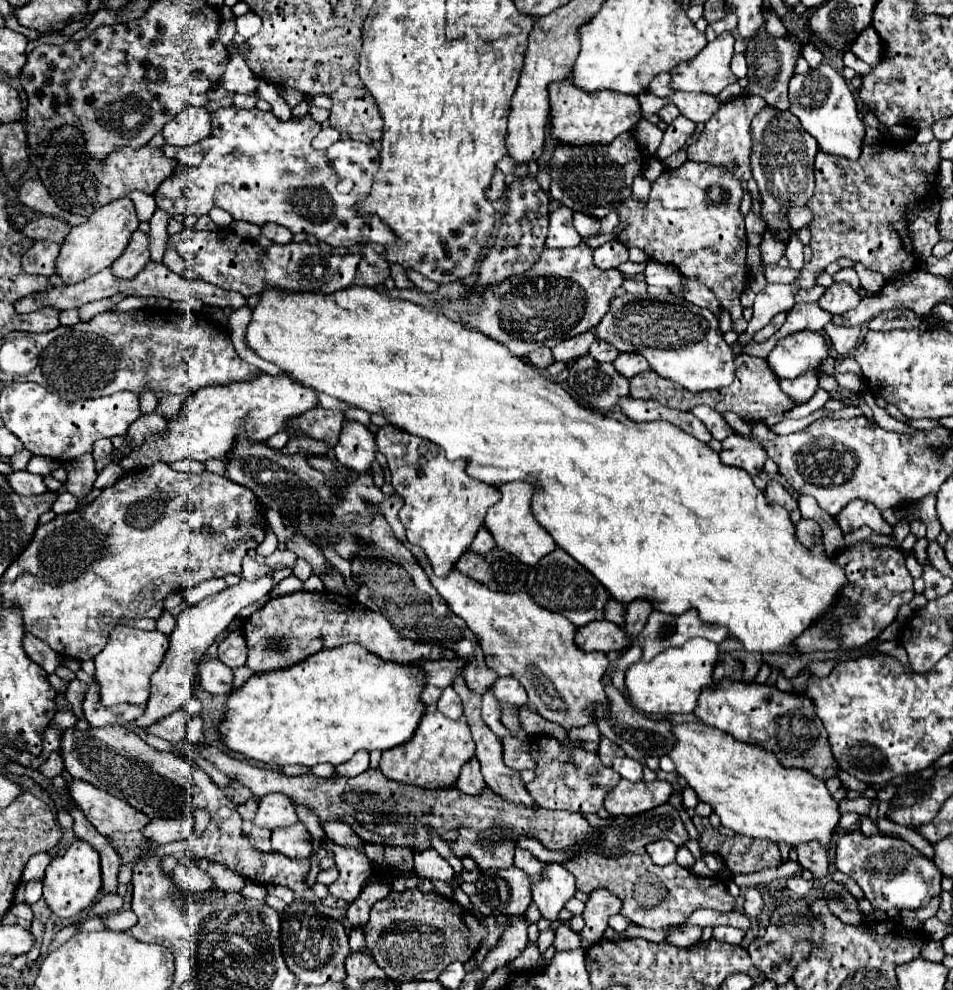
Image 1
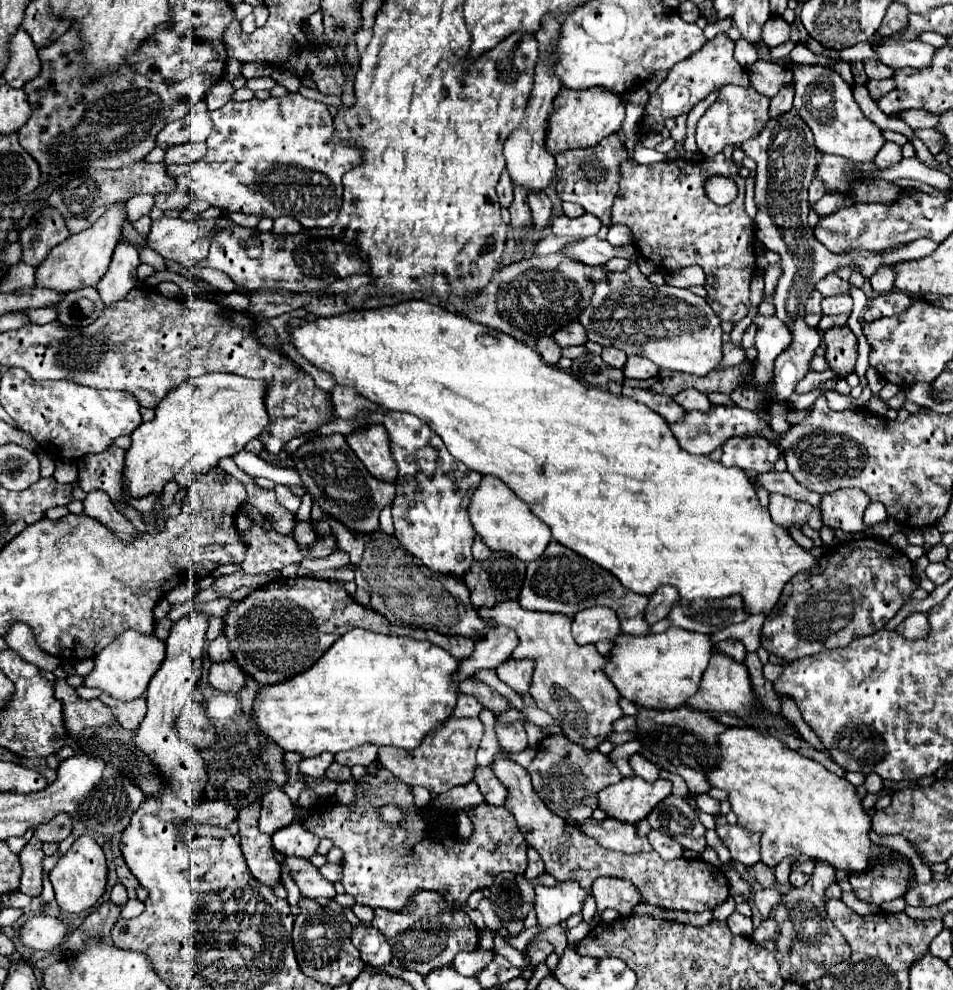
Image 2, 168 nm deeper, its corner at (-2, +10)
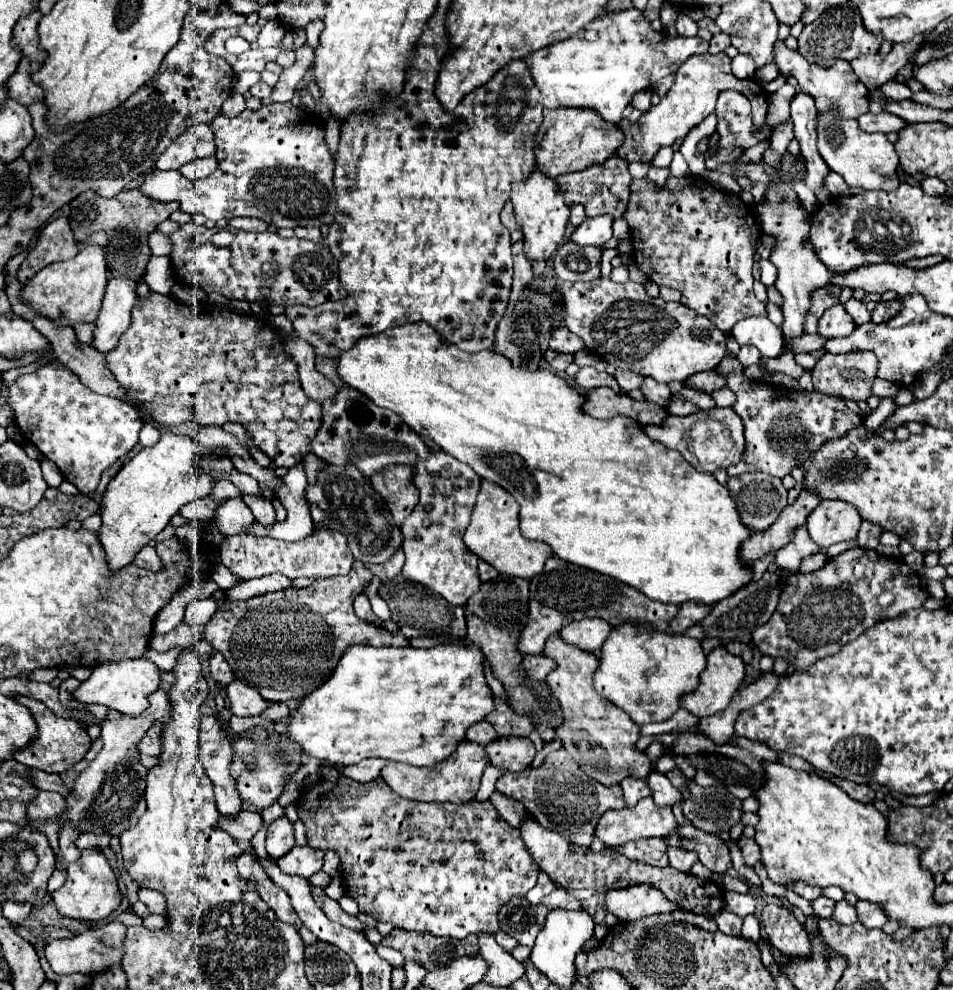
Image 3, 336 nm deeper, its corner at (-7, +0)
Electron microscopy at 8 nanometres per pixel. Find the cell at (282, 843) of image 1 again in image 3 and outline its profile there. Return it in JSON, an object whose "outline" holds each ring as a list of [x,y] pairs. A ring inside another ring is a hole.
{"outline":[[[295,846],[289,854],[277,860],[279,868],[285,874],[295,874],[301,878],[309,878],[323,866],[323,852],[311,846]]]}

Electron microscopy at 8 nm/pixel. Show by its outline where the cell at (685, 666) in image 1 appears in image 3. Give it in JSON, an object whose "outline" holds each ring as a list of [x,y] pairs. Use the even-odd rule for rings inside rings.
{"outline":[[[625,622],[625,626],[615,626],[601,646],[595,690],[615,706],[623,708],[639,726],[665,722],[679,710],[679,698],[699,684],[705,662],[699,640]]]}

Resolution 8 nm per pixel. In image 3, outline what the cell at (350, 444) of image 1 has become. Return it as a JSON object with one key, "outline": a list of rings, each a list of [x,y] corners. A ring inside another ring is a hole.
{"outline":[[[391,466],[371,478],[373,488],[385,498],[397,526],[401,528],[403,520],[417,506],[417,488],[413,486],[413,468],[409,466]]]}

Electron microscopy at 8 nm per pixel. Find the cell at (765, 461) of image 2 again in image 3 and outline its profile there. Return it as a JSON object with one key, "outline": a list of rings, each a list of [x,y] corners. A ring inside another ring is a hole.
{"outline":[[[725,356],[715,370],[721,372],[721,376],[727,380],[725,388],[729,388],[737,398],[731,408],[741,416],[747,440],[739,464],[727,468],[729,476],[761,470],[783,478],[791,472],[791,468],[803,466],[805,458],[811,458],[825,442],[843,438],[845,434],[849,434],[849,430],[863,424],[863,420],[853,414],[841,398],[825,396],[817,390],[801,392],[777,384],[771,386],[763,380],[749,380],[743,374],[739,360],[733,356]]]}

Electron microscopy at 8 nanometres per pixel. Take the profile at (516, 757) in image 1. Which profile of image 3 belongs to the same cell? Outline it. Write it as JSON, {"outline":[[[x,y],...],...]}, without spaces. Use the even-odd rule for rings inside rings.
{"outline":[[[499,738],[485,746],[489,762],[505,772],[521,772],[531,766],[535,758],[535,746],[527,738]]]}

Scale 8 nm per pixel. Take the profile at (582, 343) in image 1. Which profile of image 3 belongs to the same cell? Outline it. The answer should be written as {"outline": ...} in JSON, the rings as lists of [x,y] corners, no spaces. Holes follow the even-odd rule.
{"outline":[[[559,326],[551,332],[551,340],[549,340],[549,348],[555,352],[567,352],[573,354],[577,350],[583,350],[583,342],[581,338],[577,338],[573,332],[569,332],[569,328]]]}

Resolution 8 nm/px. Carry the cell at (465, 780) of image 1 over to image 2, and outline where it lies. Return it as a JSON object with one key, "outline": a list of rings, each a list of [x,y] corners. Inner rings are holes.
{"outline":[[[478,766],[474,770],[474,782],[478,784],[484,800],[492,806],[502,806],[504,798],[506,798],[506,788],[500,784],[500,780],[496,778],[496,774],[492,772],[492,768],[482,768]]]}

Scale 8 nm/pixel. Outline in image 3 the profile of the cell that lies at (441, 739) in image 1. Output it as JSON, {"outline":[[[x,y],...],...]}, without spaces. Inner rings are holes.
{"outline":[[[461,742],[455,756],[449,760],[437,764],[435,768],[415,768],[409,764],[397,764],[387,762],[381,770],[381,778],[403,798],[409,800],[423,800],[423,802],[453,802],[453,804],[465,804],[475,798],[479,790],[479,780],[489,760],[485,758],[485,748],[477,746],[473,742]]]}

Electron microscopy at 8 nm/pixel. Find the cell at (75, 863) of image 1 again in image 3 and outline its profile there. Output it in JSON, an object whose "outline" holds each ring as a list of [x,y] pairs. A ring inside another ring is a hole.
{"outline":[[[83,850],[81,858],[67,866],[67,882],[51,894],[61,916],[75,920],[105,920],[111,912],[115,912],[121,904],[121,892],[117,888],[117,878],[103,856],[101,850]]]}

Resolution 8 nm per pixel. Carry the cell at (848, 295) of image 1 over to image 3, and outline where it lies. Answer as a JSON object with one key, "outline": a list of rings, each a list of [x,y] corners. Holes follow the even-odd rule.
{"outline":[[[839,304],[839,306],[825,310],[825,314],[819,320],[817,334],[821,334],[823,338],[837,338],[837,336],[851,334],[853,328],[855,328],[853,318],[849,318],[847,310]]]}

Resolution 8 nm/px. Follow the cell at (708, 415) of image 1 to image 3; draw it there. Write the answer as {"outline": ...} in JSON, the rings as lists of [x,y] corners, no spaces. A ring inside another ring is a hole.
{"outline":[[[675,398],[675,400],[671,400],[671,404],[669,404],[667,410],[673,416],[687,416],[687,414],[695,414],[699,410],[699,406],[693,404],[693,402],[685,402],[681,398]]]}

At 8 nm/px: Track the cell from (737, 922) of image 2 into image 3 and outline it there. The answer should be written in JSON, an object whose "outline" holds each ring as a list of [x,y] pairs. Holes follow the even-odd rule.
{"outline":[[[721,910],[721,914],[717,914],[715,922],[719,924],[719,930],[723,934],[731,934],[731,936],[741,936],[741,924],[743,918],[739,918],[737,914],[731,914],[727,910]]]}

